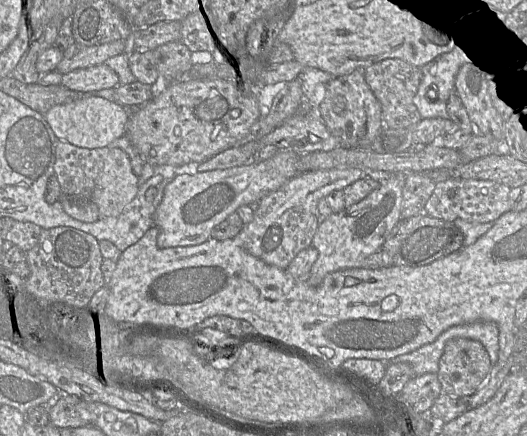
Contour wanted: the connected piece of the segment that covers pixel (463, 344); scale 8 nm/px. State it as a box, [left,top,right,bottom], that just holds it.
[437,338,493,397]

